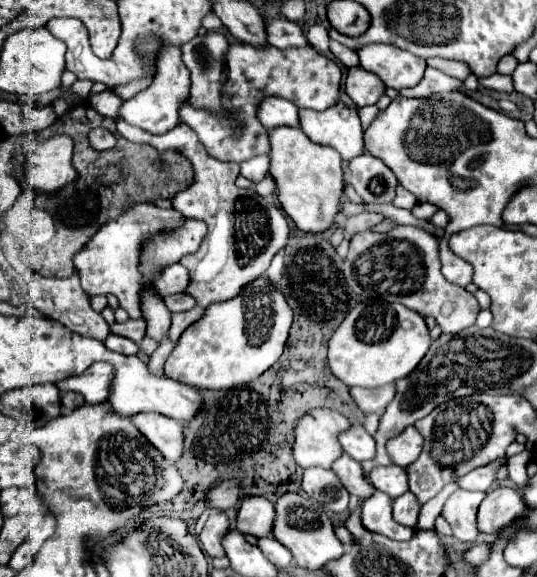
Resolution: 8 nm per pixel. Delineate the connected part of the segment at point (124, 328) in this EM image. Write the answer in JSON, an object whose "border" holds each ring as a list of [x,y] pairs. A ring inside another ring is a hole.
{"border":[[[127,320],[127,322],[115,322],[109,326],[113,334],[131,338],[133,342],[141,342],[145,336],[145,320]]]}

